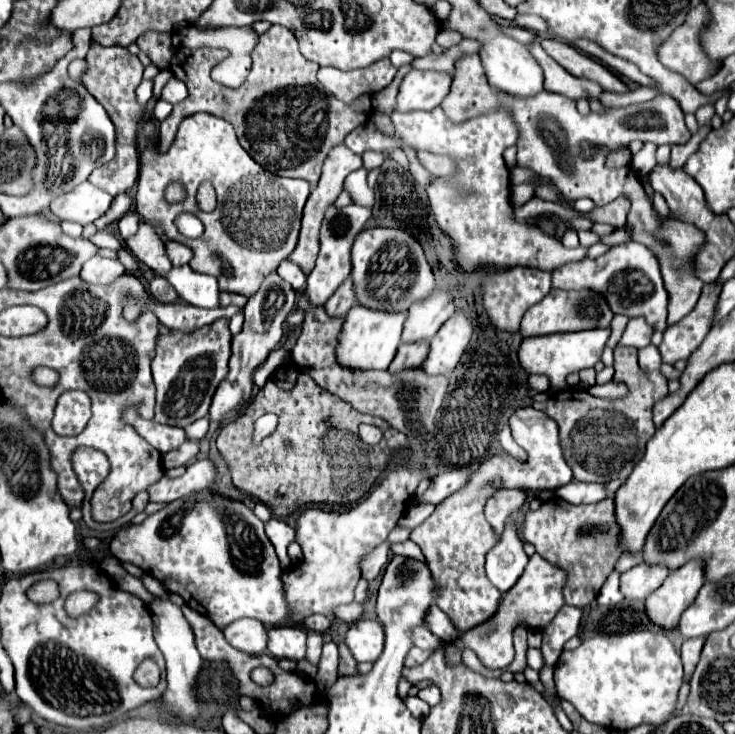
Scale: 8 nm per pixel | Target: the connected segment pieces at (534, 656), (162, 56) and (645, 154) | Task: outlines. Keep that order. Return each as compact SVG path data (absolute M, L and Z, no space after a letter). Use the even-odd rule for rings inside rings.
M527 649L527 665L535 671L541 671L545 661L543 661L543 655L539 649Z
M145 31L139 37L139 47L149 55L151 63L165 69L171 59L171 33L165 31Z
M645 143L643 149L633 155L631 167L635 169L635 173L637 173L639 177L645 177L645 175L657 165L657 161L655 161L655 149L657 149L657 147L655 147L653 143Z

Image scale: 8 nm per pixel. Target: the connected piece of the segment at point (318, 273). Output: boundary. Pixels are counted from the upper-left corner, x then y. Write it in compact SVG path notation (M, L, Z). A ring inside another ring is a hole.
M355 203L341 209L329 205L325 209L319 229L319 255L313 271L307 277L307 293L315 305L325 303L333 295L333 291L351 275L351 243L355 241L357 233L365 227L369 217L371 217L371 209Z

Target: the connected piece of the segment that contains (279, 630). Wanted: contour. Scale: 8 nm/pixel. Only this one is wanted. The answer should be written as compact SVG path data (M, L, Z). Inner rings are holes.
M281 625L271 627L269 631L269 645L267 651L275 659L291 659L301 661L307 655L307 631L301 625Z

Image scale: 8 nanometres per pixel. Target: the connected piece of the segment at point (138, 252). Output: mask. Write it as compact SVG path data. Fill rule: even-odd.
M140 221L136 235L127 238L125 244L137 261L145 263L157 275L165 275L171 269L165 245L157 237L154 229L143 221Z

